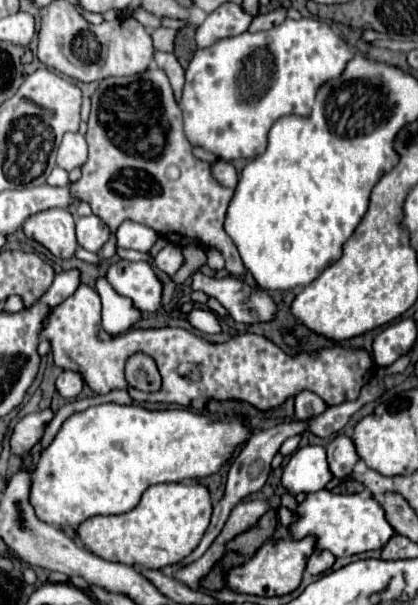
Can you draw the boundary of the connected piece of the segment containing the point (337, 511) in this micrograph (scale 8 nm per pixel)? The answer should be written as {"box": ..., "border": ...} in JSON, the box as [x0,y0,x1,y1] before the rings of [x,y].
{"box":[282,488,394,557],"border":[[[366,488],[361,493],[350,495],[334,494],[322,489],[318,493],[308,493],[302,503],[298,503],[292,493],[284,493],[282,505],[298,515],[298,519],[288,525],[292,539],[304,539],[312,535],[316,537],[316,549],[326,549],[334,557],[350,557],[382,549],[382,545],[394,535],[394,529],[386,521],[382,507],[374,501]]]}

